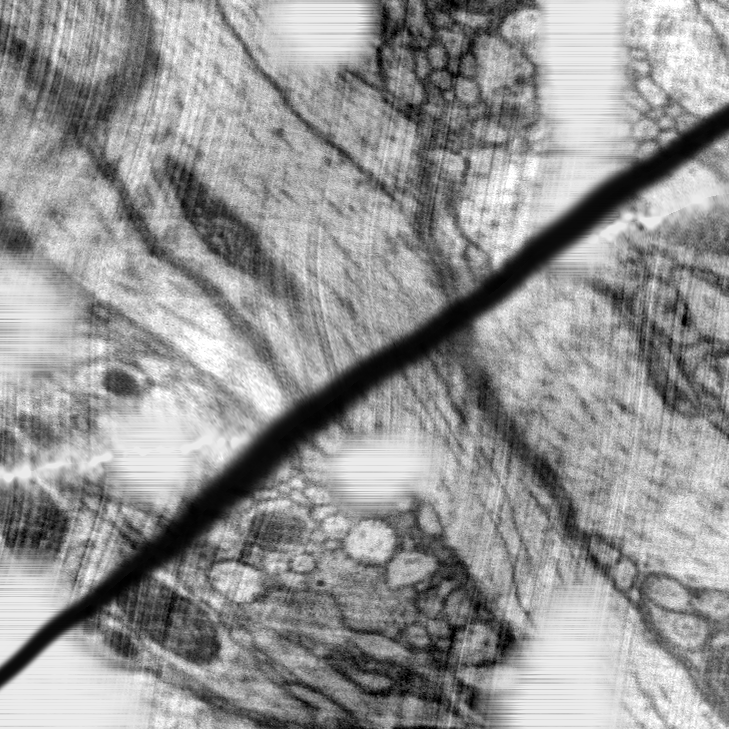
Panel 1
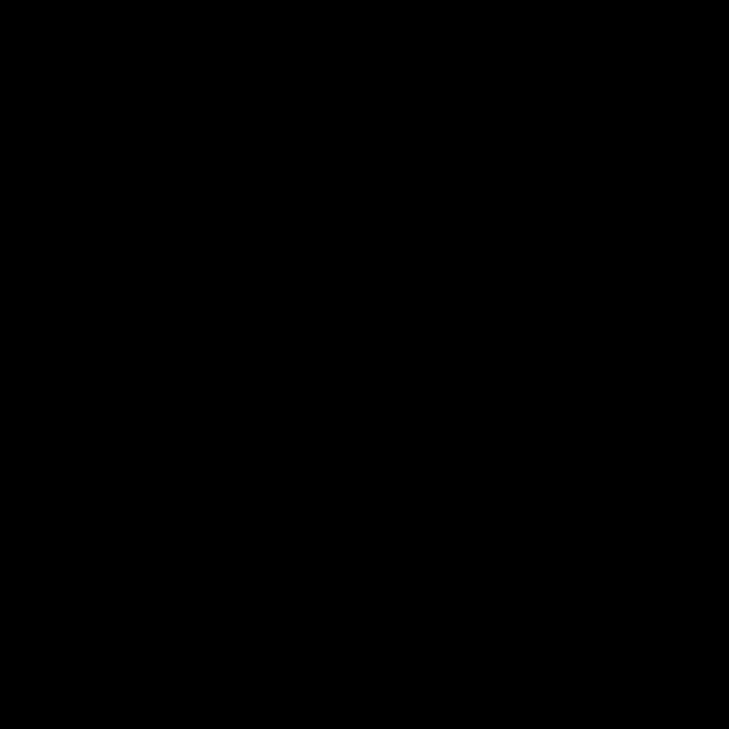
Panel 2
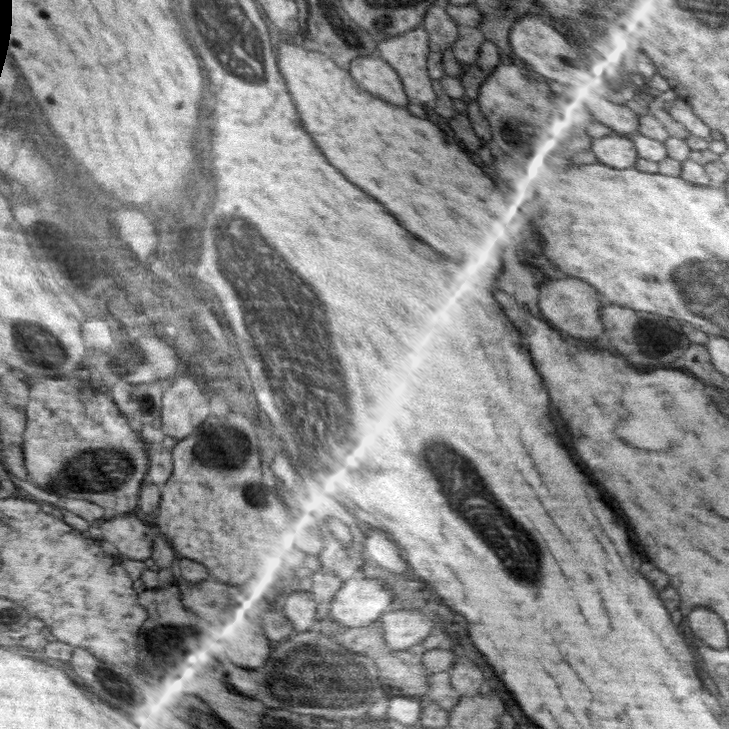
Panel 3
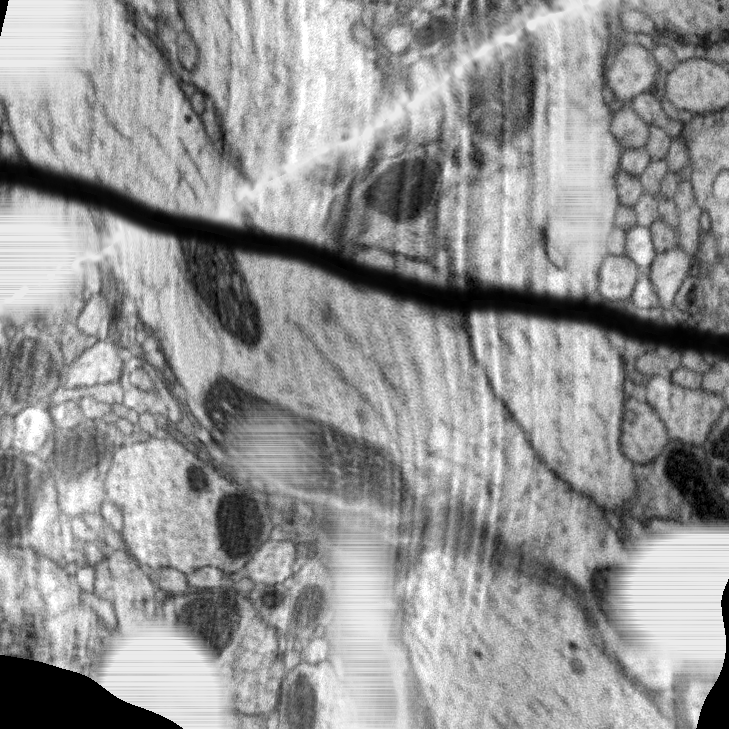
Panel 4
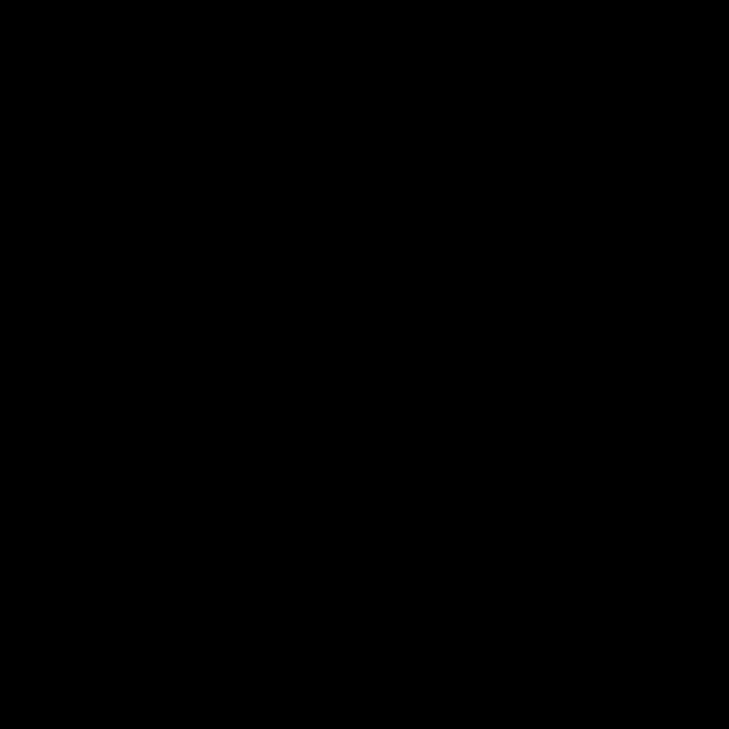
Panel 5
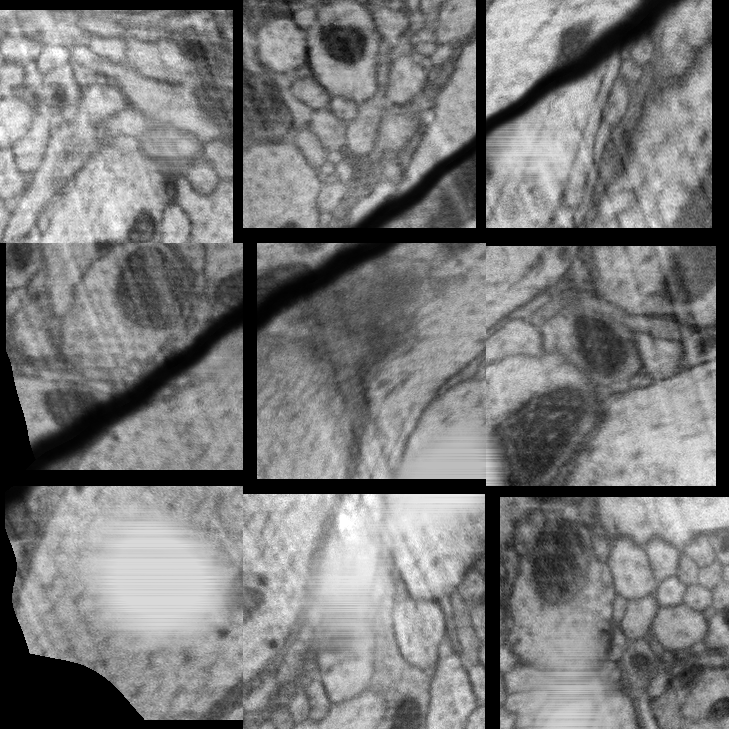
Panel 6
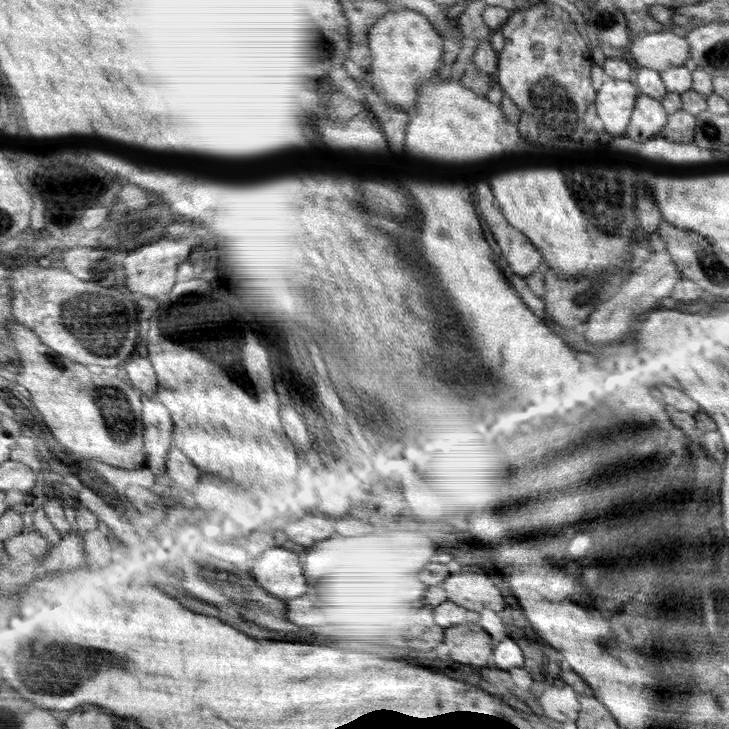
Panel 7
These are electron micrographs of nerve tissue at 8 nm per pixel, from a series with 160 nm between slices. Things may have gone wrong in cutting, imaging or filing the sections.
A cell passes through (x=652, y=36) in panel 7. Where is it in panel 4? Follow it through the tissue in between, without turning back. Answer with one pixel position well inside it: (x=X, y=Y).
(x=668, y=270)

